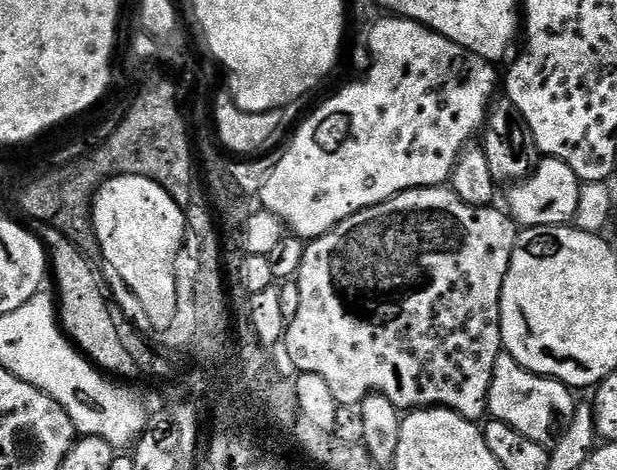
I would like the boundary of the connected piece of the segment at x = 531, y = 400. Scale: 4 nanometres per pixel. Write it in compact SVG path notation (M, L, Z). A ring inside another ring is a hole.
M502 352L497 357L489 389L489 414L496 421L515 428L515 432L523 432L527 440L552 448L567 432L573 413L577 411L578 403L573 402L573 394L570 387L556 382L554 378L531 373L511 355Z

